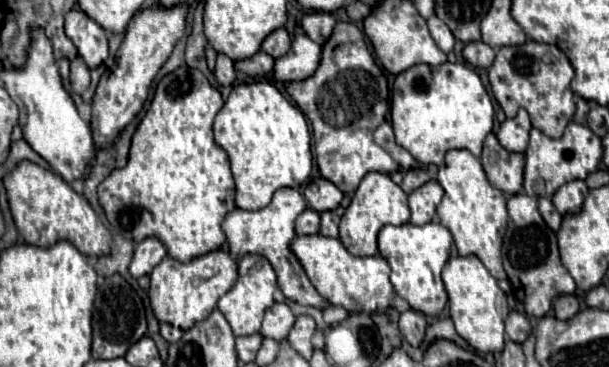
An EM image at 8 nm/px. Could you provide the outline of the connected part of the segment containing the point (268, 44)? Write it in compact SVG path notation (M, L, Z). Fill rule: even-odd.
M279 28L279 30L271 32L263 40L263 46L261 46L261 50L267 52L267 54L271 54L273 58L279 58L279 56L287 54L289 48L291 48L291 38L289 38L289 34L287 34L285 28Z

